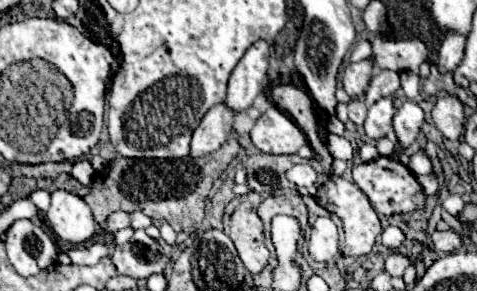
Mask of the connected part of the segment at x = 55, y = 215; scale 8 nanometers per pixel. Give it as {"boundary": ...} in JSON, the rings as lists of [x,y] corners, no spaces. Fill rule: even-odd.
{"boundary":[[[66,190],[52,192],[52,204],[46,216],[54,234],[72,244],[86,242],[96,232],[96,222],[90,206],[84,202],[84,198]]]}

